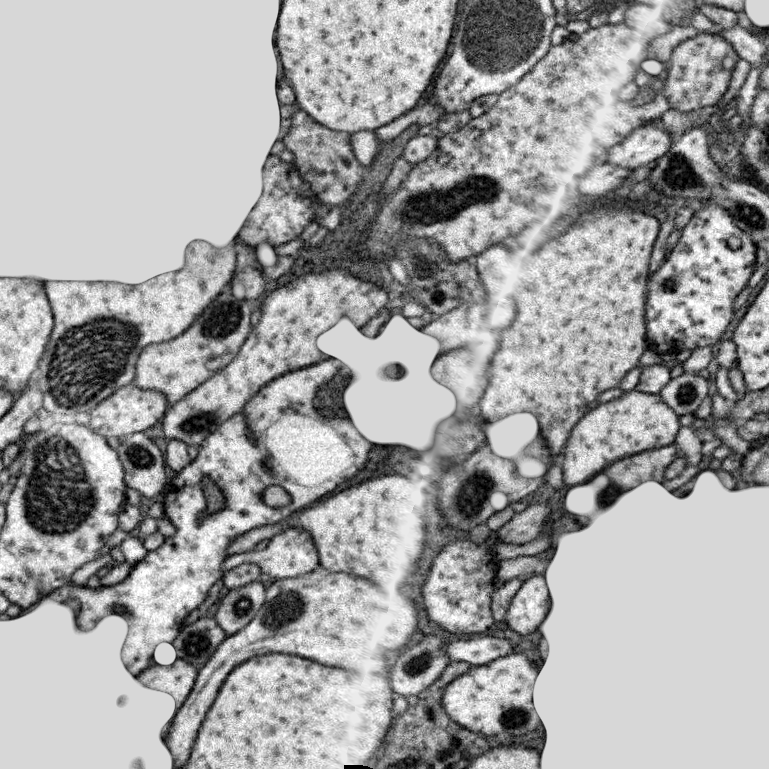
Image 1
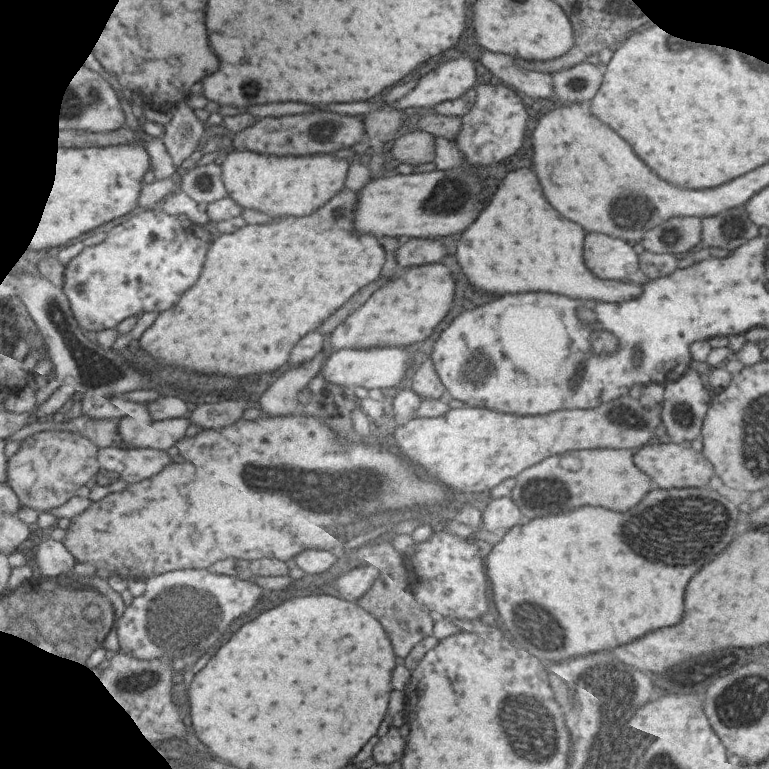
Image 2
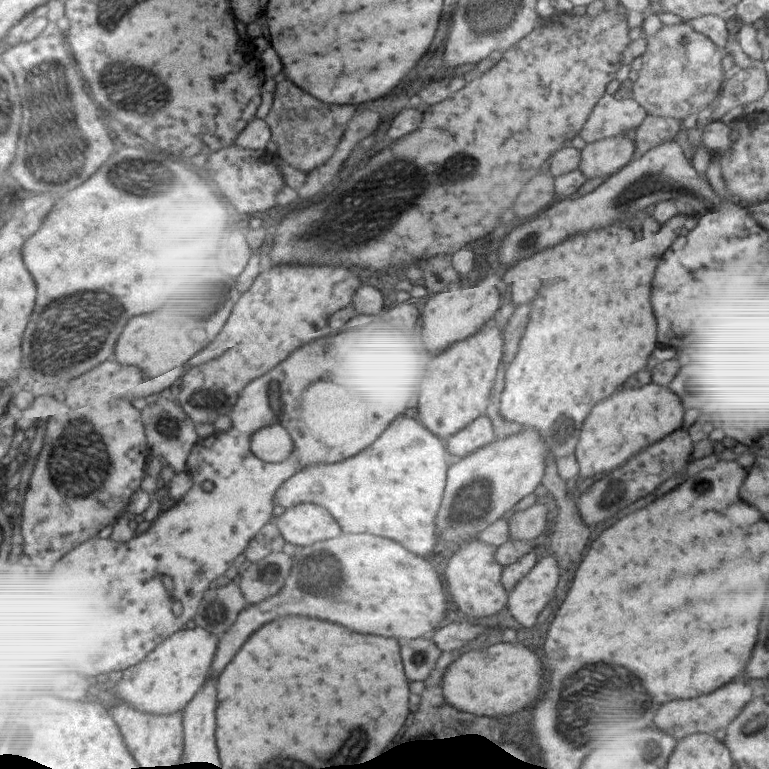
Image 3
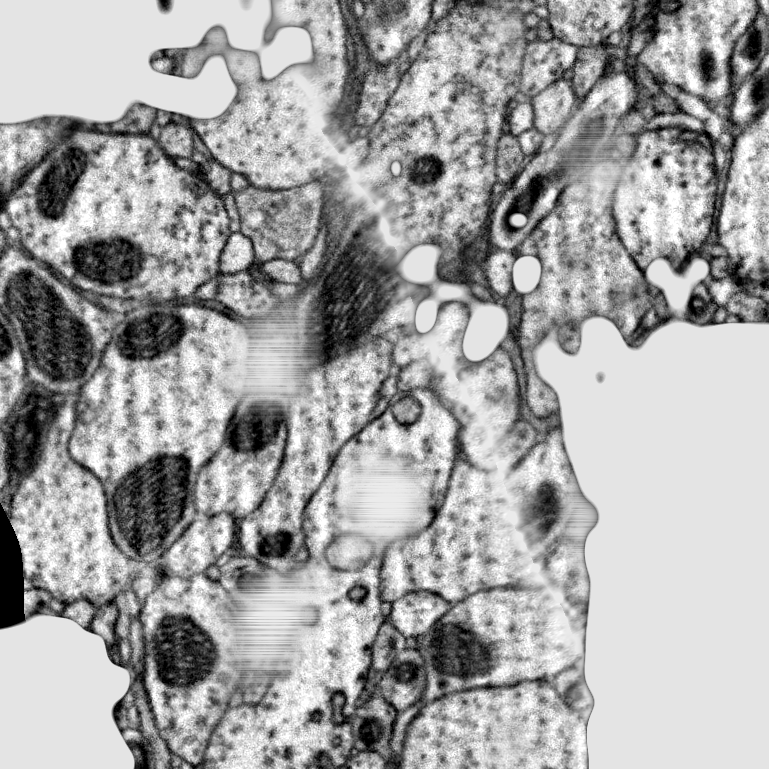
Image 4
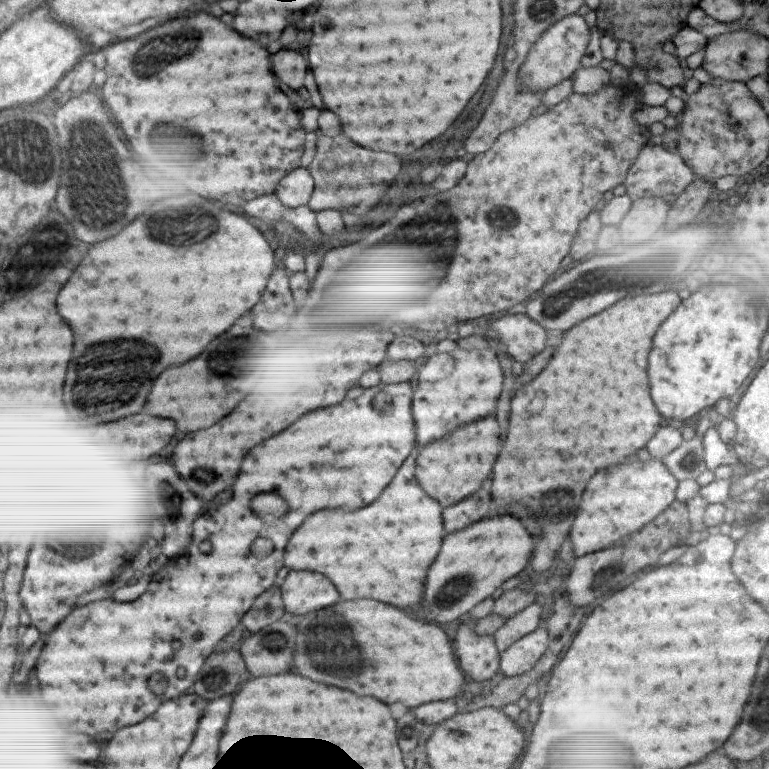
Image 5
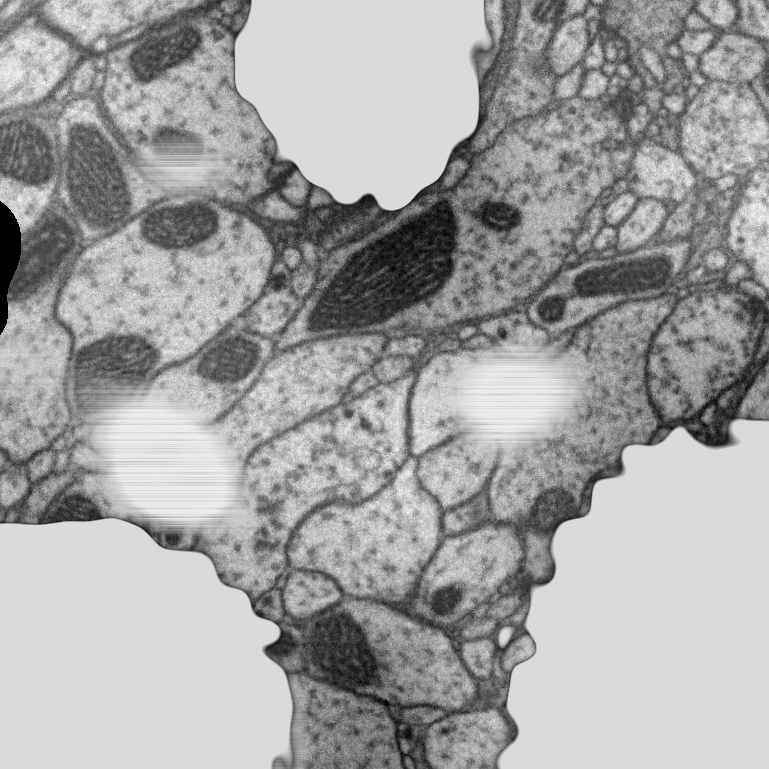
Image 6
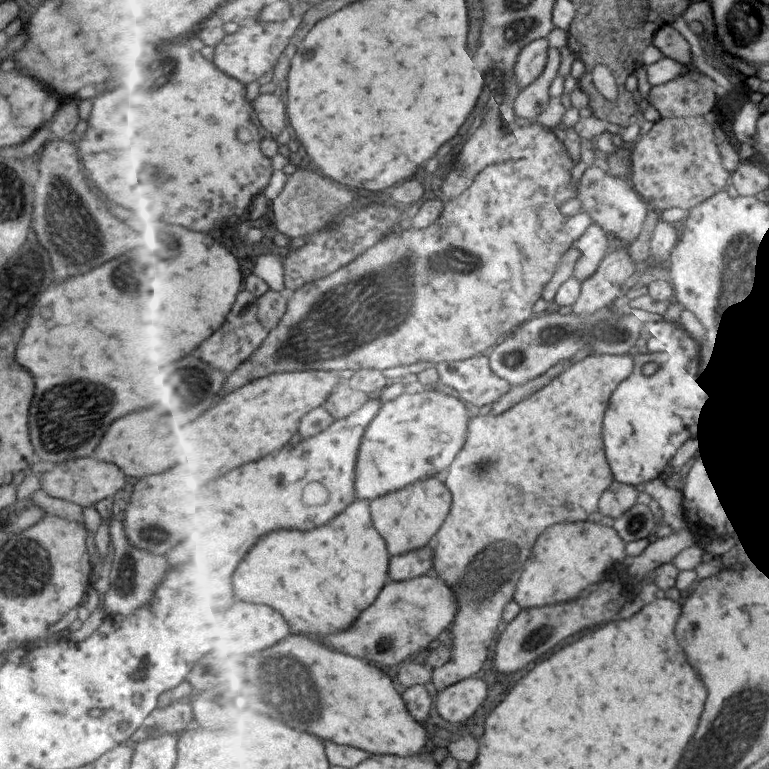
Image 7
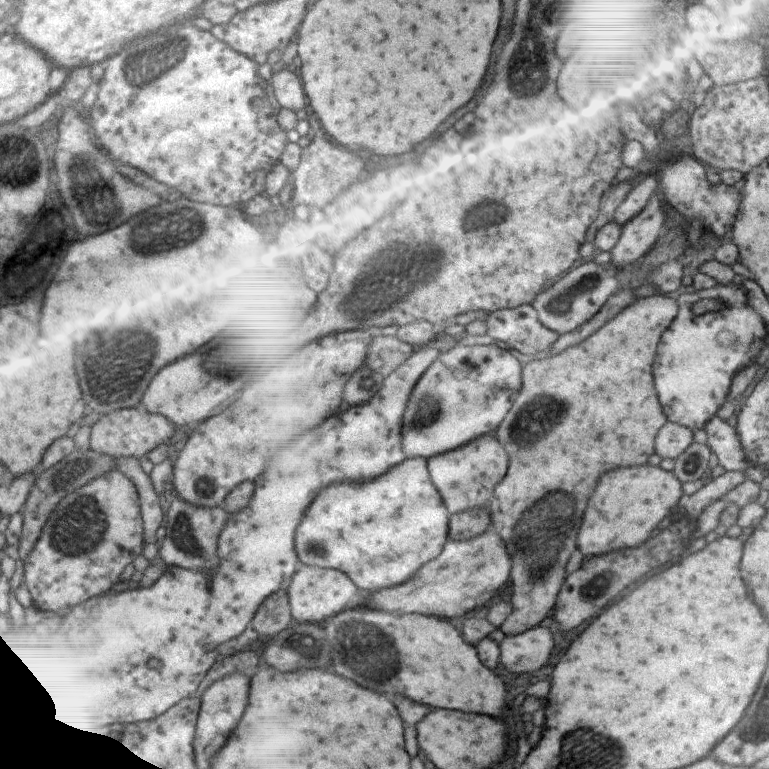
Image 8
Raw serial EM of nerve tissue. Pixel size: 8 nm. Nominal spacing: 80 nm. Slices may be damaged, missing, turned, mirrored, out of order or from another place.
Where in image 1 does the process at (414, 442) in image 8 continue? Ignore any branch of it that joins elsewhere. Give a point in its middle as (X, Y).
(450, 331)

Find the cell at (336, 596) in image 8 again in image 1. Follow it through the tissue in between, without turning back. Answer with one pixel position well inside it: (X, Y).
(290, 555)

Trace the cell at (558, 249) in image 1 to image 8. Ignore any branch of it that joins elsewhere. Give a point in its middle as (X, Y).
(593, 408)

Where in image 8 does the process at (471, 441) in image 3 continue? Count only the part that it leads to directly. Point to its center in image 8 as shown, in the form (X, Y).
(463, 526)

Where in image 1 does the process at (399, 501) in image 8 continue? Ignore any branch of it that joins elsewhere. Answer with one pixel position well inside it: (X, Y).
(374, 530)

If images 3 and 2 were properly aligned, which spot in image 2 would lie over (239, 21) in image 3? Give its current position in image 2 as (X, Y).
(406, 731)

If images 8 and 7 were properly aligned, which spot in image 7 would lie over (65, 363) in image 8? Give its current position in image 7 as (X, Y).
(20, 411)

